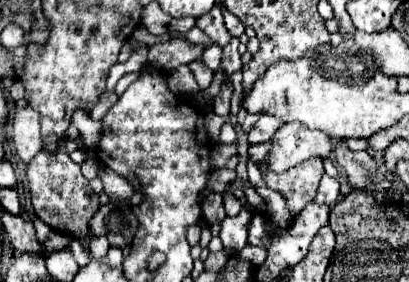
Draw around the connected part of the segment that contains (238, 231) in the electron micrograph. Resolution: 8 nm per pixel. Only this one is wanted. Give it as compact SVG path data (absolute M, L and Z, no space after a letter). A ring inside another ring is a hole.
M242 208L238 216L234 216L234 218L226 216L220 222L220 238L224 242L226 254L238 254L246 246L250 218L252 218L250 210L248 208Z

